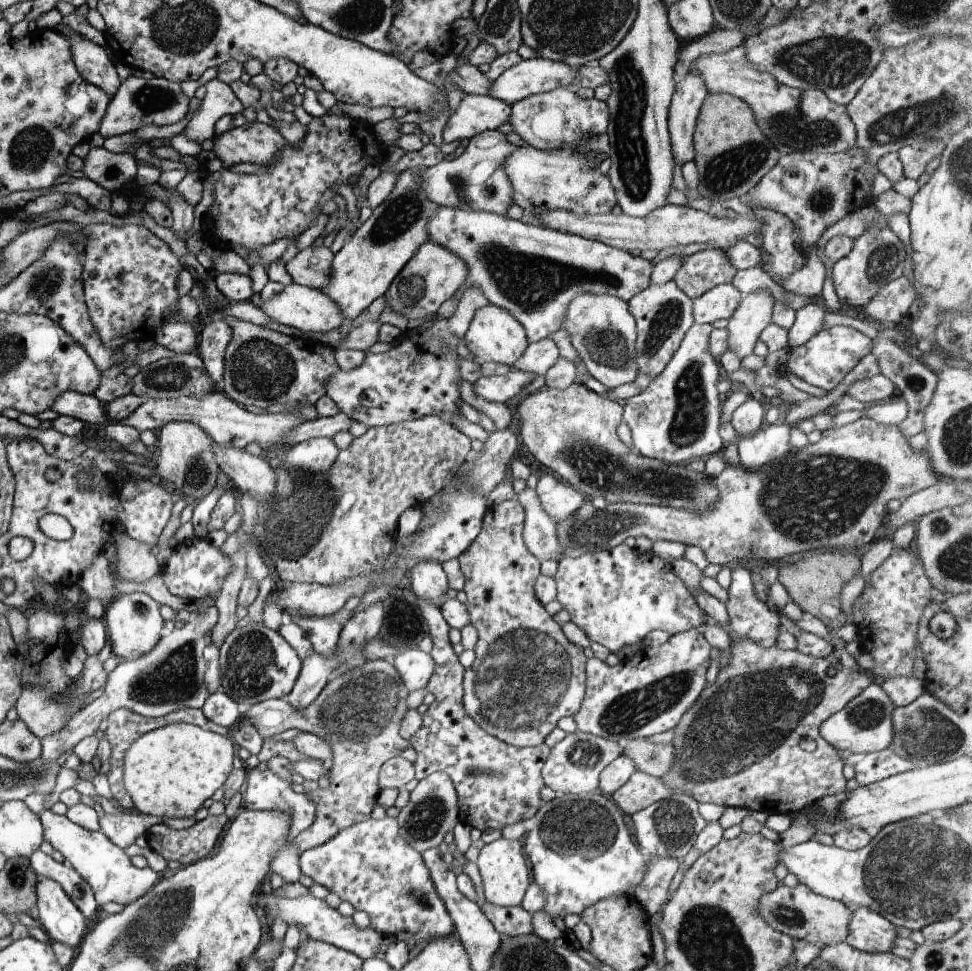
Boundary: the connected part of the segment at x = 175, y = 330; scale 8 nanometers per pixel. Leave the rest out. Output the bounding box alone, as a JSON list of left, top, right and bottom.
[154,321,199,355]

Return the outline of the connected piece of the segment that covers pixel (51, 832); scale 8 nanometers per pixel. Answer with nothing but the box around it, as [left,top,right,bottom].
[39,809,162,909]

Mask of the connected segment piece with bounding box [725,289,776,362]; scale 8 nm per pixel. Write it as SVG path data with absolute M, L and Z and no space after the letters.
M760 290L741 300L739 308L728 319L728 348L742 360L754 354L754 348L766 326L772 323L776 300L771 292Z

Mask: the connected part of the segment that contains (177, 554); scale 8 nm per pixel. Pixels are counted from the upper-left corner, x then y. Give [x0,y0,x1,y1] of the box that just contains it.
[162,538,232,601]

